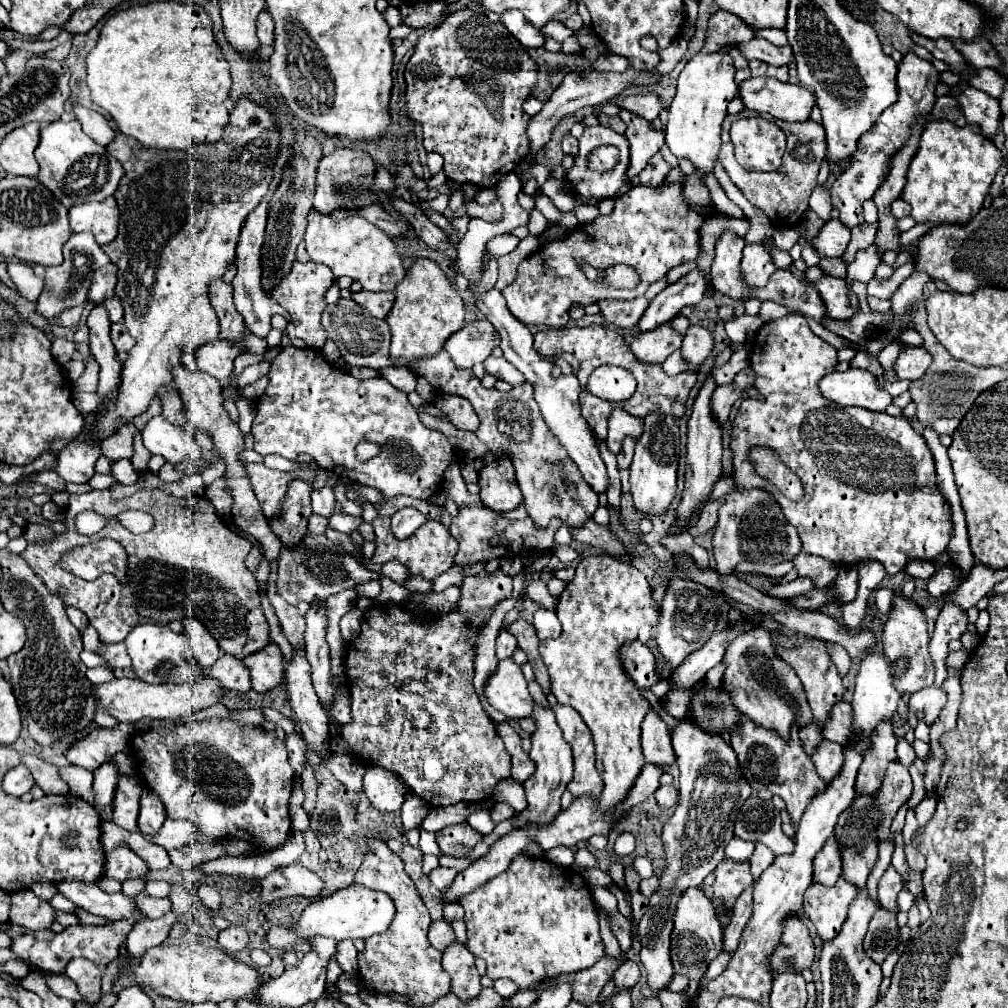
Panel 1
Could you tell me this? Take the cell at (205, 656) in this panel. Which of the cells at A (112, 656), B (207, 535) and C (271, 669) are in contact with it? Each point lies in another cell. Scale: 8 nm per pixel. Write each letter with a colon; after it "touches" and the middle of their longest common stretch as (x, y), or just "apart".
A: apart
B: touches (207, 630)
C: apart

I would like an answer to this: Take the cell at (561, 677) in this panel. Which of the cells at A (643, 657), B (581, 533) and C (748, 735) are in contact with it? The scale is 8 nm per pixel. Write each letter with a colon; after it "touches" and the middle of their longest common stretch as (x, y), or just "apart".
A: touches (622, 665)
B: touches (613, 556)
C: apart

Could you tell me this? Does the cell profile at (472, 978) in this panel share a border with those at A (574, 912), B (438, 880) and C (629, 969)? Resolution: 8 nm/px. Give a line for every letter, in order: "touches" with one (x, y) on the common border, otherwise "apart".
A: touches (469, 950)
B: apart
C: apart

